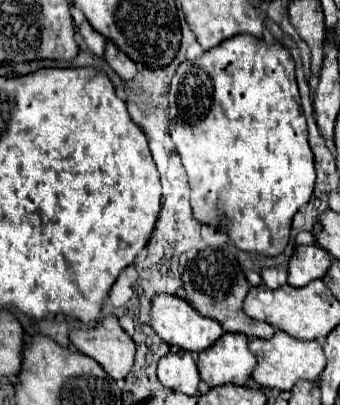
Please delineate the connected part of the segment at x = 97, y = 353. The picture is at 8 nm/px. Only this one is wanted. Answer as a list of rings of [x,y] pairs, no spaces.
[[[105,316],[95,328],[71,330],[69,338],[79,352],[97,360],[113,380],[121,380],[131,372],[135,342],[119,326],[117,316]]]

